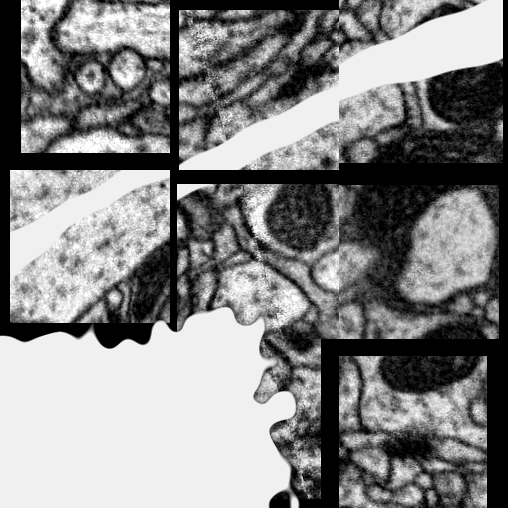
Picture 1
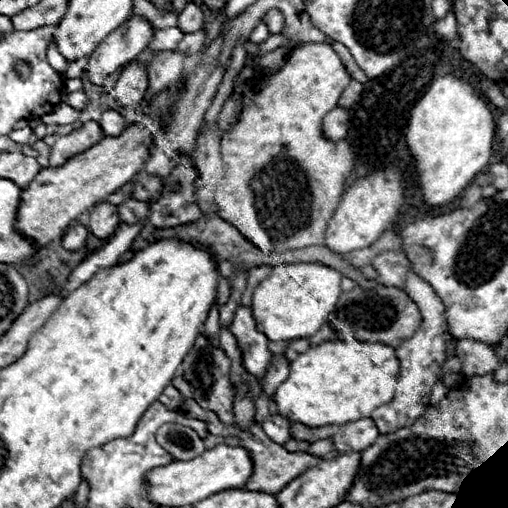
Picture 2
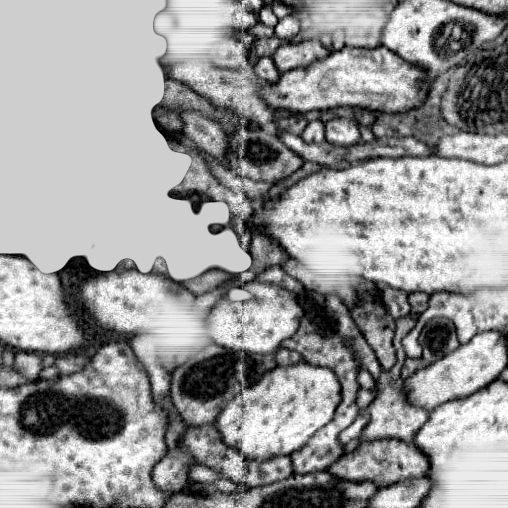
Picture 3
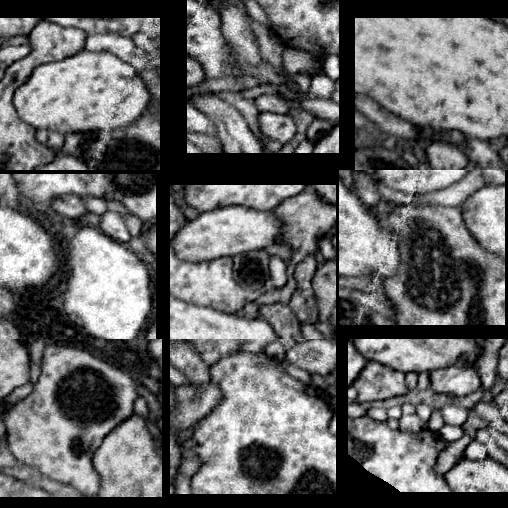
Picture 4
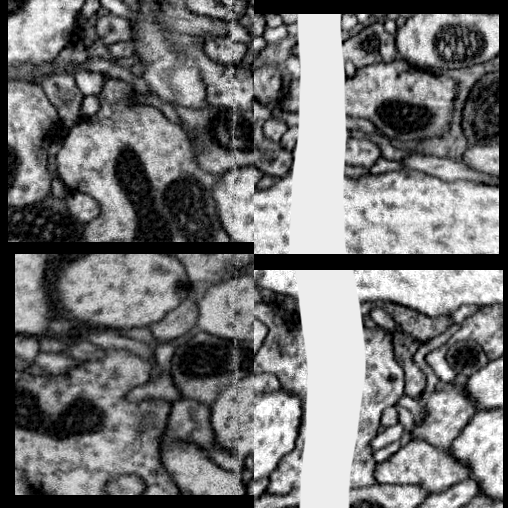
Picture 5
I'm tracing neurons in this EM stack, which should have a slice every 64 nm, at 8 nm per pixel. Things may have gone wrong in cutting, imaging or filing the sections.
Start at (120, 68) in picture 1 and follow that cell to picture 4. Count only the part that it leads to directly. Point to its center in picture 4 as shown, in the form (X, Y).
(442, 155)

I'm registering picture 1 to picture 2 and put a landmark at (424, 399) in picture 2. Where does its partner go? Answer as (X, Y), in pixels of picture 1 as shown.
(299, 430)

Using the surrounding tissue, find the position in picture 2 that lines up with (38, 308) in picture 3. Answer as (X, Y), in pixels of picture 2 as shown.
(446, 143)

